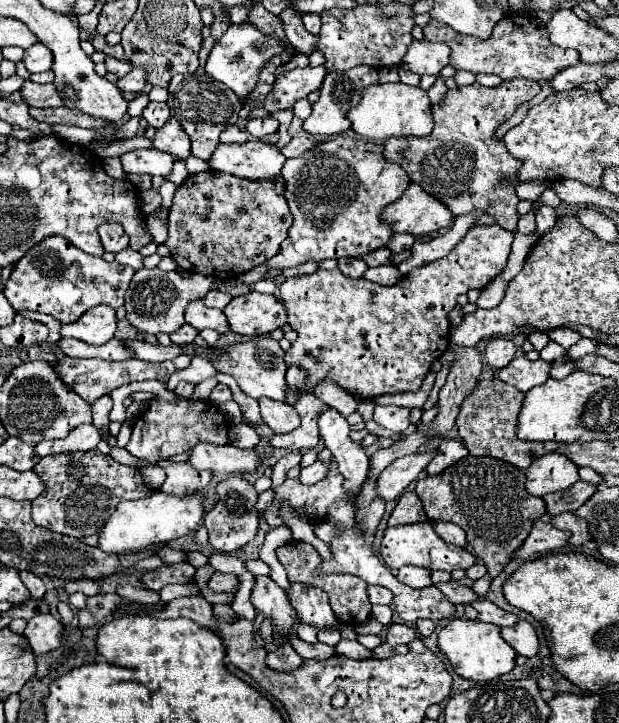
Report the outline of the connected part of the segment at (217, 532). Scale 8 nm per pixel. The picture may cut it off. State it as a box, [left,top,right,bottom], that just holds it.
[203,475,259,553]

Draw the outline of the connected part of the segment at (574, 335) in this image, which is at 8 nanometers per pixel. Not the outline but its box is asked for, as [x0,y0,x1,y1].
[546,327,581,350]

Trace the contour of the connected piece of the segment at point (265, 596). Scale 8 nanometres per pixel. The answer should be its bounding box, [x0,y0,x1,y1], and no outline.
[251,575,299,643]

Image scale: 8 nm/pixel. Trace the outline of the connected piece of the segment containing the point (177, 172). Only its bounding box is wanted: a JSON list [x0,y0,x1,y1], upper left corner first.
[167,159,189,185]

